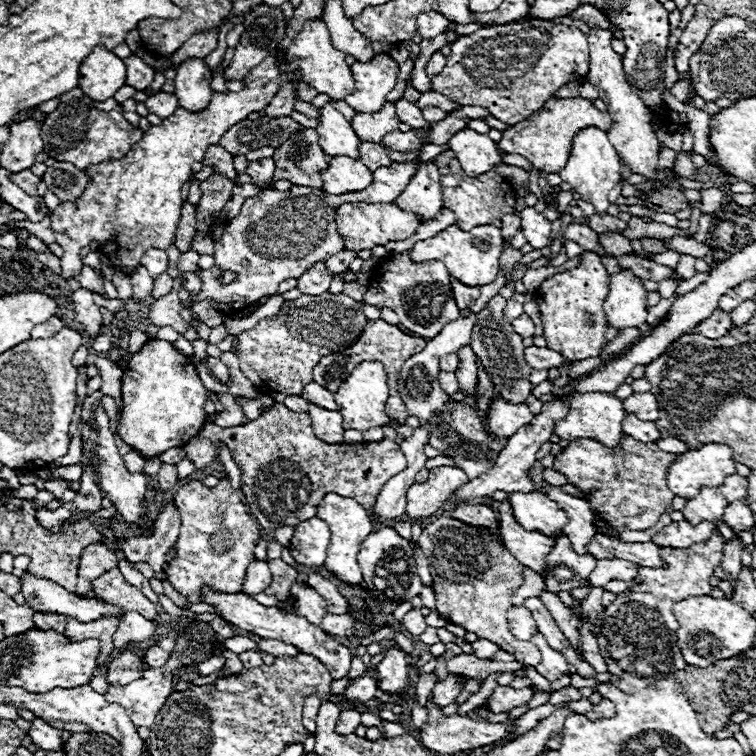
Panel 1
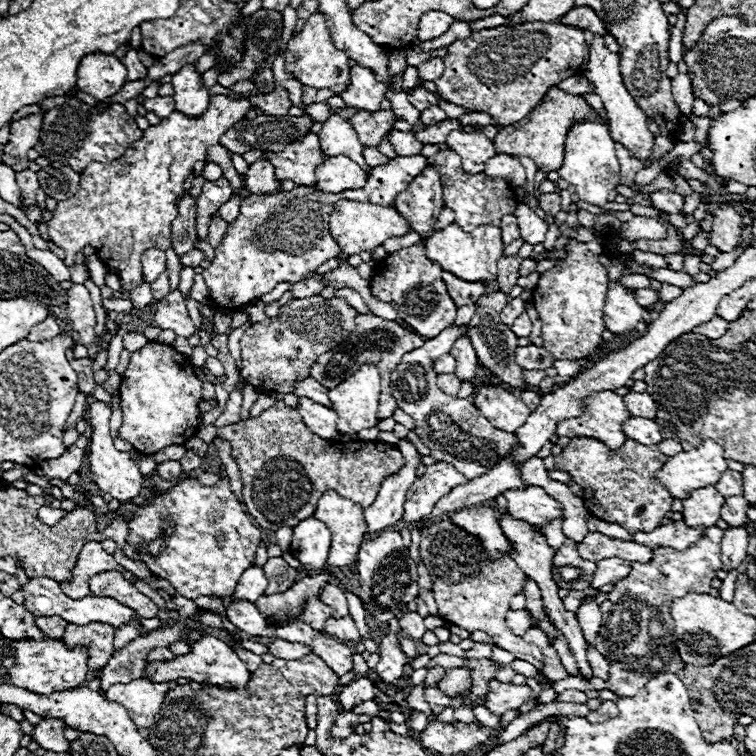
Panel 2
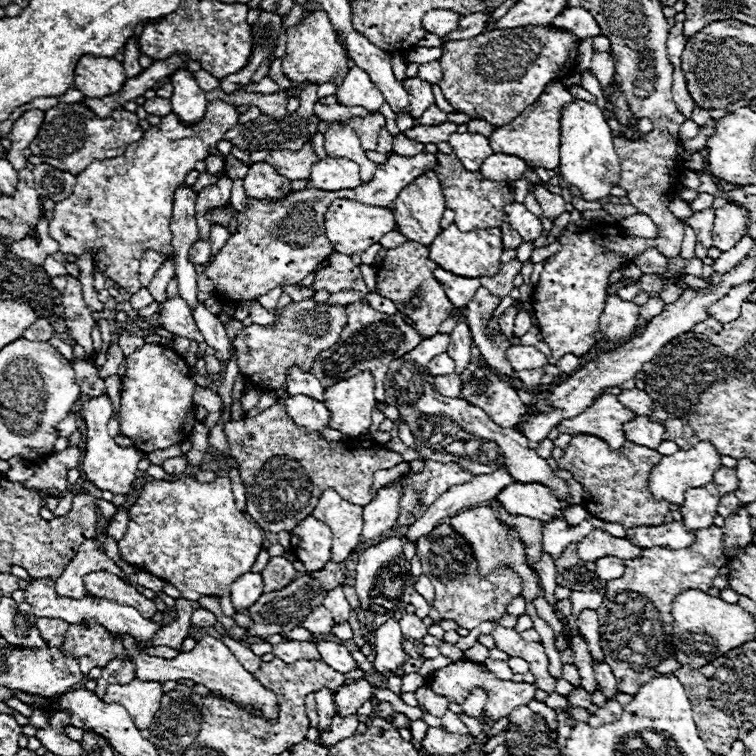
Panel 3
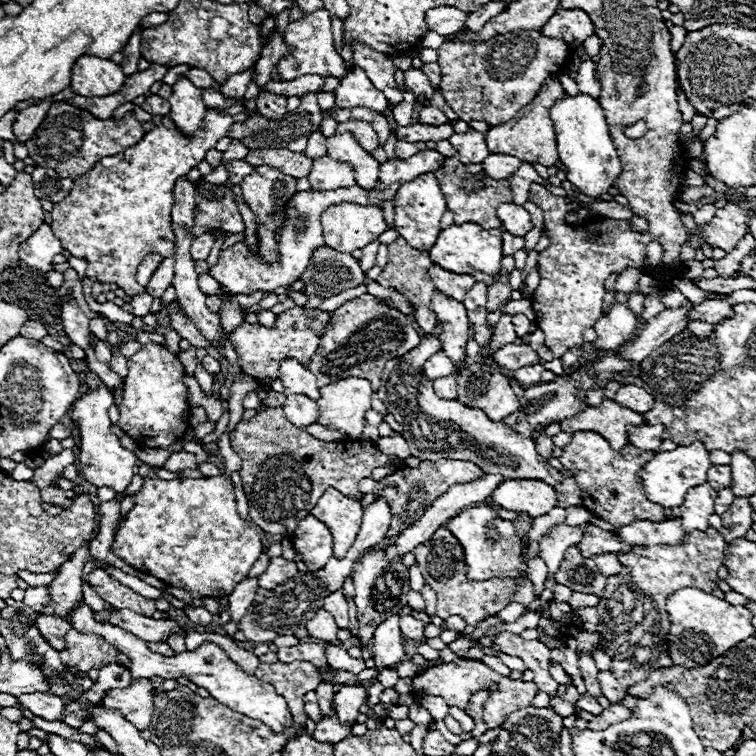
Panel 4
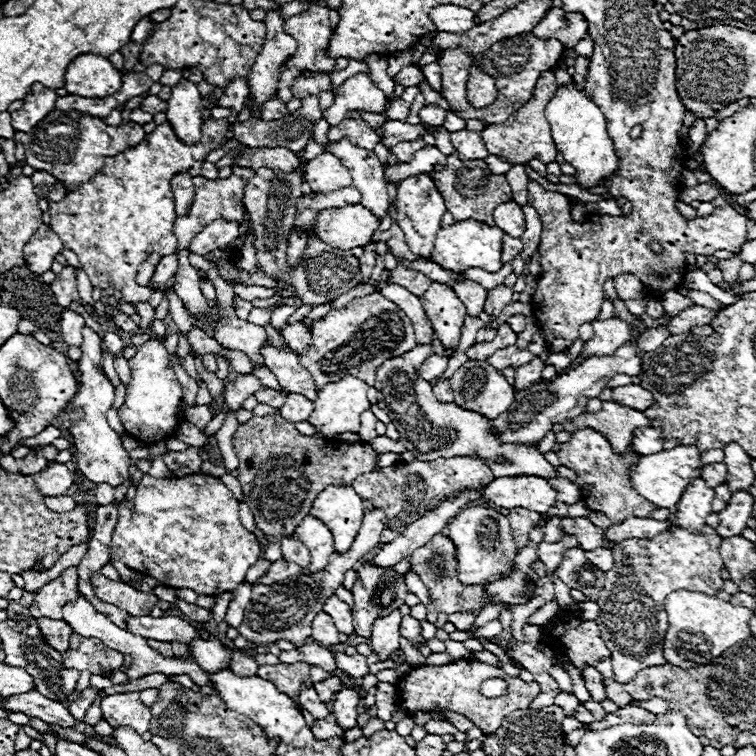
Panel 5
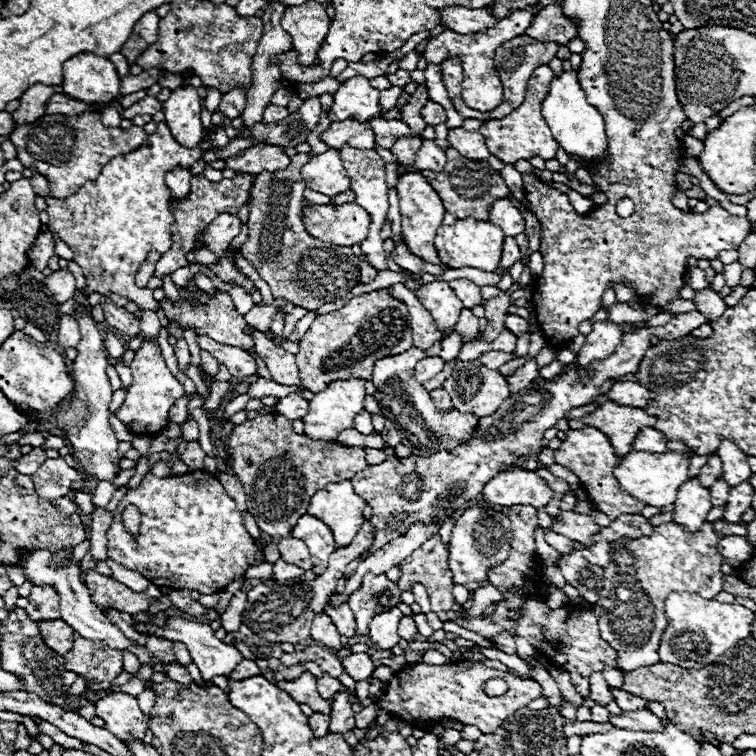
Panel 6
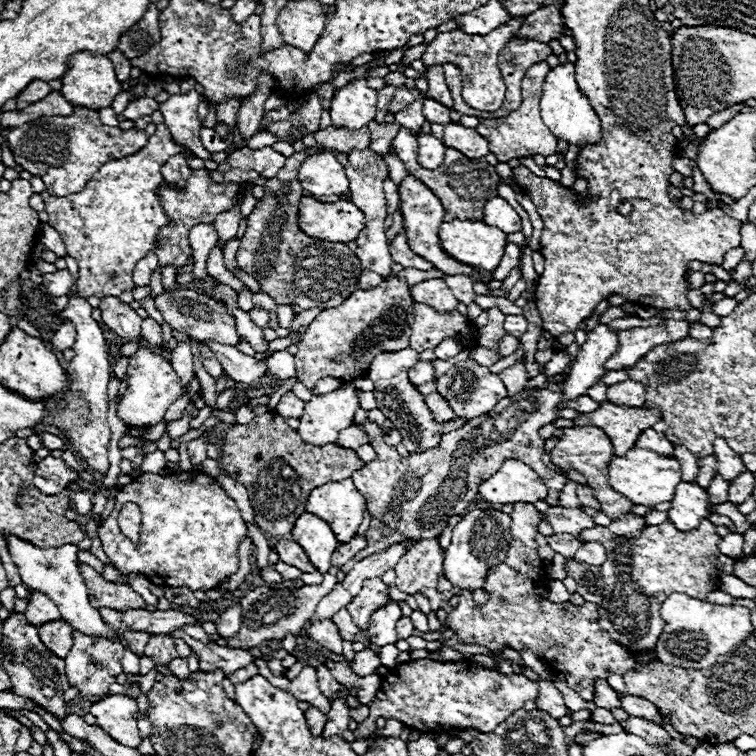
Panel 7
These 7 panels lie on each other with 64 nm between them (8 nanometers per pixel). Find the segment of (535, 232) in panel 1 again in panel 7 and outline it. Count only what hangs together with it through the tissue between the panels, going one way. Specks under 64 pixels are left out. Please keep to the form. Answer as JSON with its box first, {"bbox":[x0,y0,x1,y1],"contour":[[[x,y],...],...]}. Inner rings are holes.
{"bbox":[482,196,520,232],"contour":[[[500,196],[488,200],[484,204],[484,218],[482,218],[484,224],[490,224],[490,226],[496,226],[496,228],[502,228],[504,232],[516,232],[520,230],[520,218],[518,214],[514,212],[514,208]]]}

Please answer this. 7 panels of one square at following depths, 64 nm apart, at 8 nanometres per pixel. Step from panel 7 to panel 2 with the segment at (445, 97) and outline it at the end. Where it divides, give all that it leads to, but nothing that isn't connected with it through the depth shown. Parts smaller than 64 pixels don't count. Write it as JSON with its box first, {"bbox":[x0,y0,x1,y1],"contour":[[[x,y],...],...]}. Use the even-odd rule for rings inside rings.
{"bbox":[418,58,444,80],"contour":[[[432,58],[432,60],[418,66],[418,76],[422,80],[436,80],[436,78],[442,76],[442,72],[444,72],[442,58]]]}

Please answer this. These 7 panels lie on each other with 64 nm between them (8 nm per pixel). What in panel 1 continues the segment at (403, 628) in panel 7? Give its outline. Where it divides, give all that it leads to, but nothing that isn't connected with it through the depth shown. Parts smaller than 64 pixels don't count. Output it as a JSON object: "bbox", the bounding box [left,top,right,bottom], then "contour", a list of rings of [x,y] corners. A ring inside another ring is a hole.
{"bbox":[402,610,426,638],"contour":[[[410,610],[404,618],[402,618],[402,628],[406,632],[410,632],[414,638],[418,638],[424,630],[426,630],[426,622],[424,622],[424,616],[420,614],[420,610]]]}

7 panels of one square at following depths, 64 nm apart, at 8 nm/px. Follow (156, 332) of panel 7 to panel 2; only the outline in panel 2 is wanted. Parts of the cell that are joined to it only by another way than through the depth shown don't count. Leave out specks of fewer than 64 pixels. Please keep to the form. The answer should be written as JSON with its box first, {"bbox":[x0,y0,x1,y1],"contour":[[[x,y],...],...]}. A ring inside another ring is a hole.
{"bbox":[130,282,154,308],"contour":[[[142,282],[136,290],[130,292],[130,300],[132,300],[132,306],[134,306],[134,308],[150,306],[150,304],[154,302],[154,298],[152,298],[152,290],[150,290],[150,284]]]}

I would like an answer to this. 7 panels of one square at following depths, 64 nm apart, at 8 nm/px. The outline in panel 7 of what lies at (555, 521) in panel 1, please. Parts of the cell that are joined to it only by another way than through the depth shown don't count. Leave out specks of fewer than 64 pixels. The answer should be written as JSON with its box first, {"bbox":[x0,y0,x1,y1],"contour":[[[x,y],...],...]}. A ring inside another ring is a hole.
{"bbox":[478,458,548,504],"contour":[[[512,458],[504,460],[502,468],[478,486],[478,492],[484,500],[496,504],[536,502],[548,496],[548,490],[538,474],[524,462]]]}

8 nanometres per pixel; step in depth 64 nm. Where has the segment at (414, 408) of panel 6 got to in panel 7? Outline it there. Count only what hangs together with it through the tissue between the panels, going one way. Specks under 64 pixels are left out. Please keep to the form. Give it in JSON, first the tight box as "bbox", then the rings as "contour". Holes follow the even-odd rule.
{"bbox":[368,348,466,452],"contour":[[[404,348],[398,352],[380,352],[378,356],[374,356],[370,368],[368,368],[368,376],[374,380],[376,386],[376,400],[378,400],[378,408],[386,414],[388,420],[394,422],[394,426],[400,430],[402,434],[402,442],[406,446],[408,452],[424,452],[428,448],[434,448],[440,442],[440,432],[450,432],[460,428],[466,420],[462,418],[454,418],[446,424],[438,424],[432,420],[430,410],[426,408],[424,396],[418,392],[416,386],[412,386],[408,382],[408,370],[420,360],[420,354],[414,352],[412,348]]]}

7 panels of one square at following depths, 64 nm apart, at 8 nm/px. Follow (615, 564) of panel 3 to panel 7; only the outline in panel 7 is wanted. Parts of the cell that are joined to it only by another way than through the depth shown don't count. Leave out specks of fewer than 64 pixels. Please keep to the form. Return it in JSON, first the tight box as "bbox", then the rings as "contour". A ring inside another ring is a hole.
{"bbox":[572,542,606,566],"contour":[[[584,542],[572,558],[582,560],[582,564],[602,566],[606,560],[606,548],[600,542]]]}

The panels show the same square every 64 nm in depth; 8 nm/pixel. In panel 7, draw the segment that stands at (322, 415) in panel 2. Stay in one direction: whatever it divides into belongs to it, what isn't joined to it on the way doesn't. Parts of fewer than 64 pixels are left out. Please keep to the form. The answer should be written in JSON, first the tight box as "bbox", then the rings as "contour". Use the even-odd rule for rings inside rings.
{"bbox":[276,392,304,418],"contour":[[[286,392],[276,404],[276,412],[284,418],[300,418],[302,410],[304,410],[304,402],[294,392]]]}

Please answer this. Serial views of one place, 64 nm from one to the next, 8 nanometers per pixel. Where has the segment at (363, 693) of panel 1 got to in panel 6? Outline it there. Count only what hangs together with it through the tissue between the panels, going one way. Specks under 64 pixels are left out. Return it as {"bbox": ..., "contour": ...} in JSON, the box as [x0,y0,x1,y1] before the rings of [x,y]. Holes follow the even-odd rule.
{"bbox":[330,692,356,734],"contour":[[[338,692],[332,700],[332,712],[330,712],[330,732],[332,734],[344,734],[354,728],[354,712],[352,712],[352,702],[356,698],[348,692]]]}

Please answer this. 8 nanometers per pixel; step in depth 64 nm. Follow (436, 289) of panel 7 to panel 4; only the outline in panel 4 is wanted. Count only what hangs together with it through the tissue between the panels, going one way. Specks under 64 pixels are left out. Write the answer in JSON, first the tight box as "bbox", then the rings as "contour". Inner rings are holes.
{"bbox":[430,290,468,362],"contour":[[[436,290],[430,300],[430,308],[438,316],[438,324],[442,326],[442,334],[438,334],[438,338],[442,340],[444,354],[452,362],[460,362],[464,358],[468,340],[468,316],[464,304]]]}

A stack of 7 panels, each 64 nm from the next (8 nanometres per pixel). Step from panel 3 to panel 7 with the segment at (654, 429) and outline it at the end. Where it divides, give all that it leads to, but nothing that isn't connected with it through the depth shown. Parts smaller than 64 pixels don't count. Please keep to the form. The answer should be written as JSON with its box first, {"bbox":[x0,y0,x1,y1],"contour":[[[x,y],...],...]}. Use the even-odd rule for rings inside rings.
{"bbox":[636,428,674,456],"contour":[[[652,428],[644,430],[638,440],[636,440],[636,448],[650,448],[652,452],[658,452],[658,456],[674,456],[674,446],[672,442],[662,434],[656,432]]]}

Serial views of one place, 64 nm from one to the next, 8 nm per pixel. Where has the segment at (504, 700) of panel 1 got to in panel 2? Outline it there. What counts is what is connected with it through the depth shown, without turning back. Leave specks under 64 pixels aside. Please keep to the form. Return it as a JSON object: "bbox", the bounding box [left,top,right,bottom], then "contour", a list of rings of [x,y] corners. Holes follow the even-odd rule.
{"bbox":[486,678,534,716],"contour":[[[492,678],[488,682],[488,686],[490,686],[490,692],[486,698],[486,708],[496,716],[502,716],[508,710],[516,710],[524,702],[530,702],[534,698],[532,688],[526,684],[514,686],[510,682],[504,684],[504,682],[498,682],[496,678]]]}

